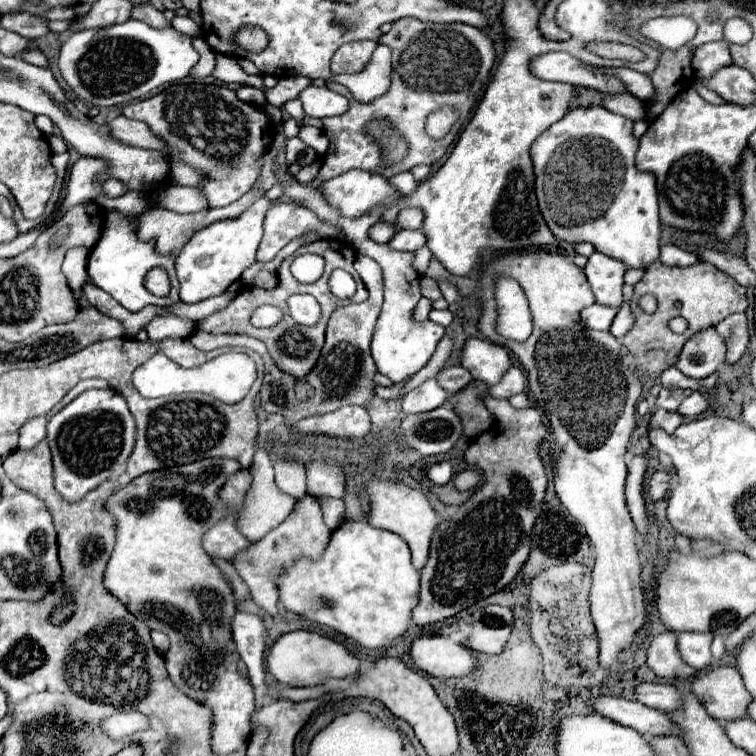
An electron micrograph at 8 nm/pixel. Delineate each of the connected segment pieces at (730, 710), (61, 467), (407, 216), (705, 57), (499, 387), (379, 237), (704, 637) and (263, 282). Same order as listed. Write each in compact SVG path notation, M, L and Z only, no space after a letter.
M717 666L715 670L697 676L691 690L707 712L721 722L745 718L749 704L753 702L741 674L729 666Z
M87 390L49 420L55 488L67 502L85 498L101 482L119 476L135 446L135 420L123 396L115 390Z
M403 208L397 216L397 224L401 228L421 228L423 224L423 212L419 208Z
M725 40L721 42L707 42L695 48L693 56L693 68L701 78L711 78L717 70L723 66L733 64L731 54L729 54L729 44Z
M511 368L511 370L501 378L501 382L491 388L491 396L493 396L493 398L505 398L505 400L507 400L507 398L511 398L511 396L515 396L515 394L525 392L525 388L527 388L527 380L525 380L523 370L521 370L521 368Z
M377 222L375 226L369 228L369 238L375 240L375 242L379 242L379 244L387 244L393 238L393 228L387 226L387 224Z
M681 632L679 634L679 652L681 658L697 668L697 670L705 670L711 666L711 640L713 636L709 632Z
M262 271L255 276L253 284L260 288L272 289L277 286L277 277L273 273Z

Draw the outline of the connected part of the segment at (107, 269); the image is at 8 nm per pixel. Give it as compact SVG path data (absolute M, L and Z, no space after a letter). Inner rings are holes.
M109 212L107 214L107 232L99 238L99 242L95 244L95 248L91 248L89 258L87 258L87 276L89 280L103 288L105 292L109 292L121 306L125 306L131 312L139 312L141 308L145 308L147 304L155 304L155 306L171 306L175 302L179 302L179 282L175 276L175 266L173 266L173 256L163 256L157 254L153 250L155 242L141 242L135 236L135 222L131 220L131 216L125 216L121 212ZM151 268L165 268L171 280L171 292L165 298L157 298L153 294L149 294L149 290L145 288L143 280L147 276L147 272Z

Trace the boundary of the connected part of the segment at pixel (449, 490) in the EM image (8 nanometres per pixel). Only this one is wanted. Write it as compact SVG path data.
M431 484L429 490L431 490L433 494L437 494L443 504L455 504L455 506L463 504L463 502L471 496L469 492L457 492L453 484L445 484L445 486L435 486L435 484Z

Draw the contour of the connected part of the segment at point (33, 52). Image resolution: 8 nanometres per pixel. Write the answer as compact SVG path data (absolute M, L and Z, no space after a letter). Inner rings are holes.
M26 49L22 53L22 58L33 65L48 67L47 57L39 49Z

